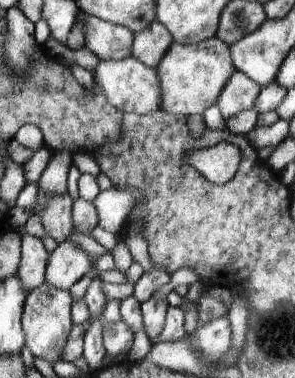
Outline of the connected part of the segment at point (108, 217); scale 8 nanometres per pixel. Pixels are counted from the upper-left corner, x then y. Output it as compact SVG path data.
M113 186L112 189L100 192L97 199L91 201L97 209L99 225L113 235L120 235L123 221L129 217L135 203L139 203L137 195L141 193L135 187L119 191Z

